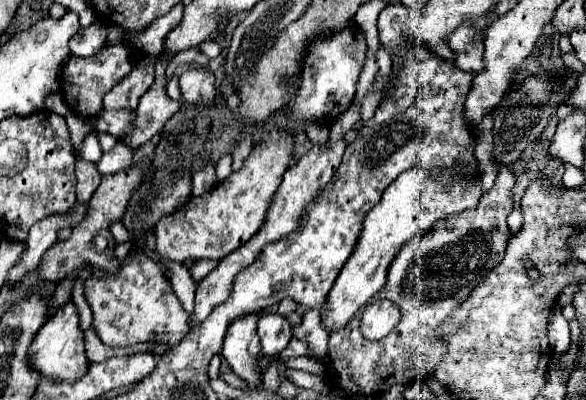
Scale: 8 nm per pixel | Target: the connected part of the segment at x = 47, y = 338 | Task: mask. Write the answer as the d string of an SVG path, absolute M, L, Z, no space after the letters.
M67 300L53 318L49 318L49 322L37 332L31 350L29 350L29 362L33 366L37 366L35 370L41 376L53 378L53 380L67 380L67 382L75 382L77 378L81 378L87 368L89 368L89 360L85 356L85 346L83 346L83 330L79 326L79 312L73 300Z

